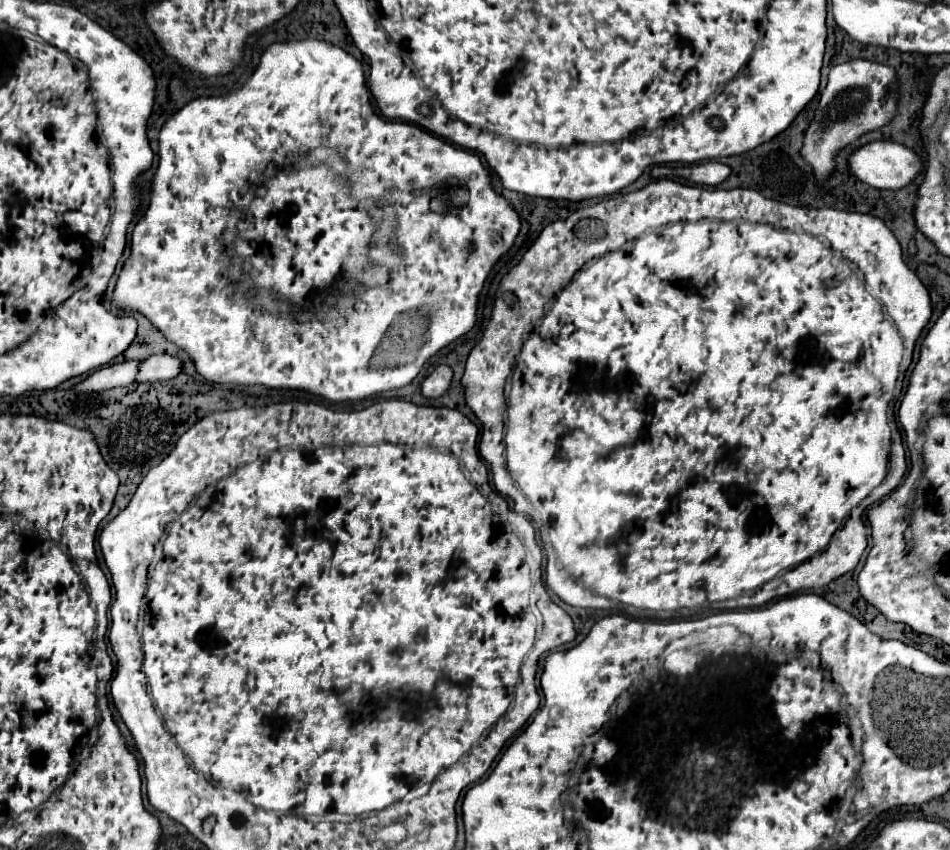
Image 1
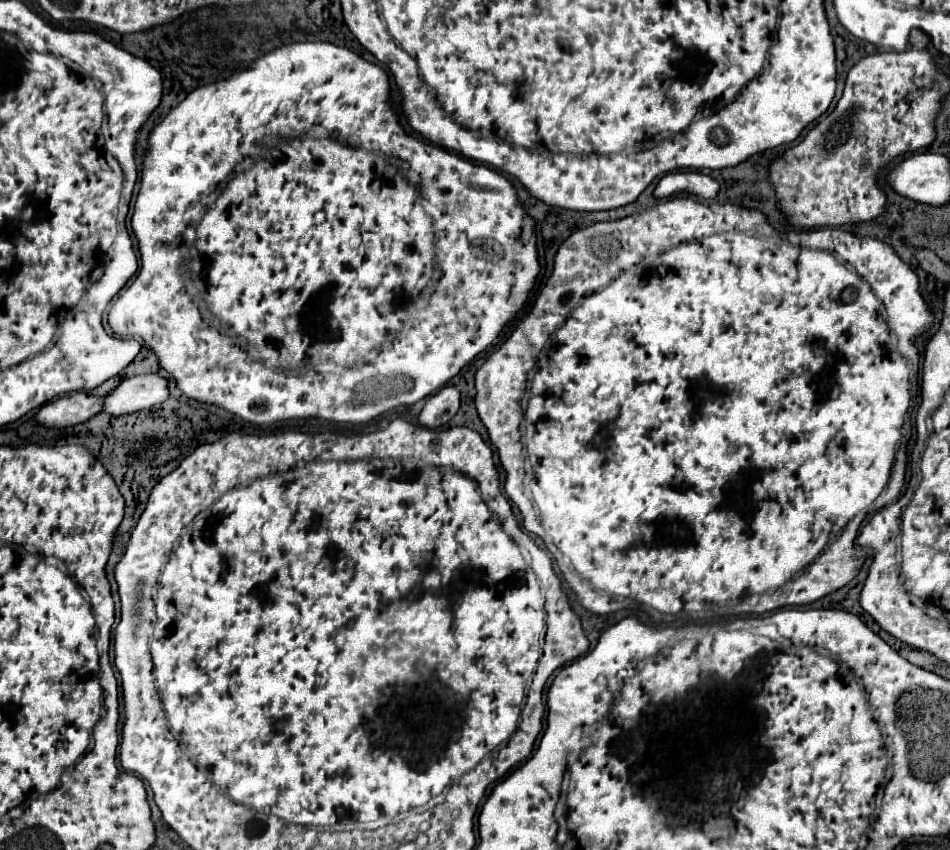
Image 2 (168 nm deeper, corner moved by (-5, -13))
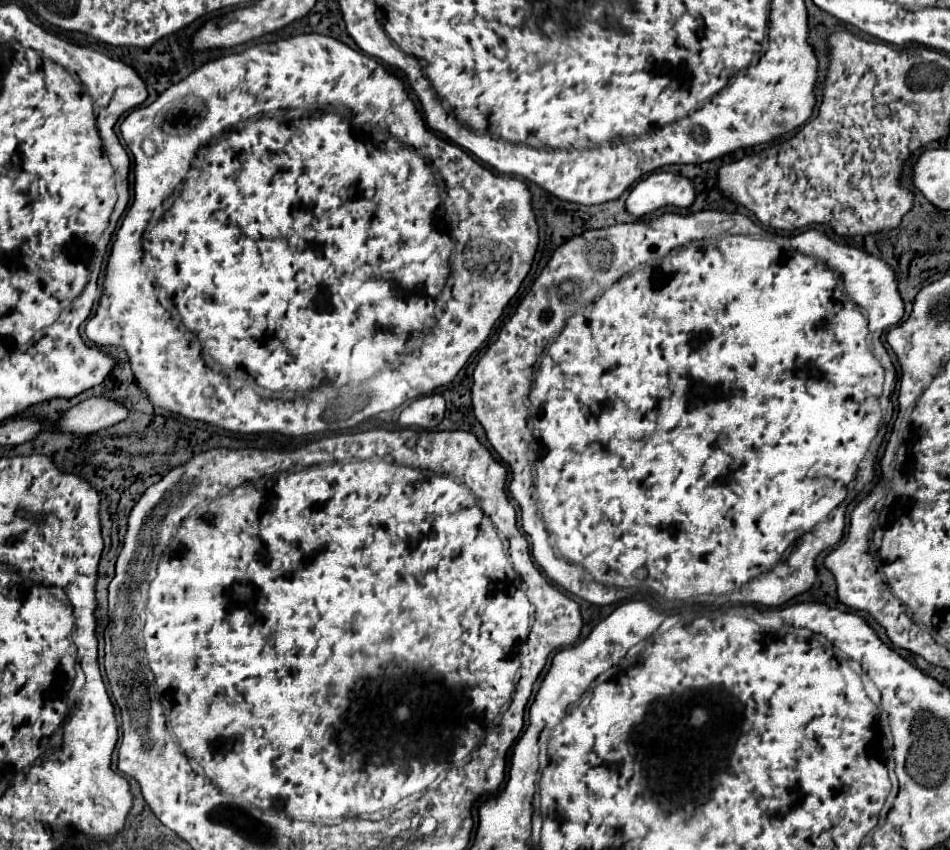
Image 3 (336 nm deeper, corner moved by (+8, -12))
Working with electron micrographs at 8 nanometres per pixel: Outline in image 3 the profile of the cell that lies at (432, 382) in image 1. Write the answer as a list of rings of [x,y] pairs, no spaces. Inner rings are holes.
[[[439,394],[423,396],[413,400],[399,416],[401,426],[417,426],[417,428],[435,428],[445,414],[445,400]]]

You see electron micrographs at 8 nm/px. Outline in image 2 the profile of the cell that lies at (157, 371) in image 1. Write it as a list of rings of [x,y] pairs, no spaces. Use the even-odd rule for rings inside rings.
[[[138,375],[124,379],[104,399],[104,409],[110,415],[126,415],[140,409],[160,405],[168,399],[168,379],[160,375]]]

